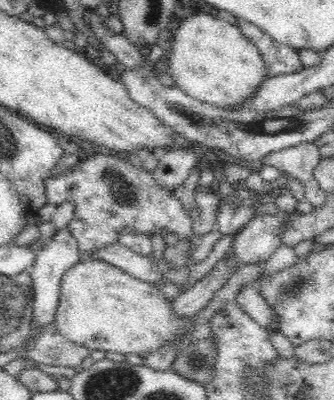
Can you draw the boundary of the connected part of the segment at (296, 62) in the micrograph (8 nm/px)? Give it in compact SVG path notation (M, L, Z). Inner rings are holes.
M237 20L236 25L240 28L243 36L259 50L263 61L265 61L267 77L285 76L303 68L299 54L295 49L277 43L250 22Z

